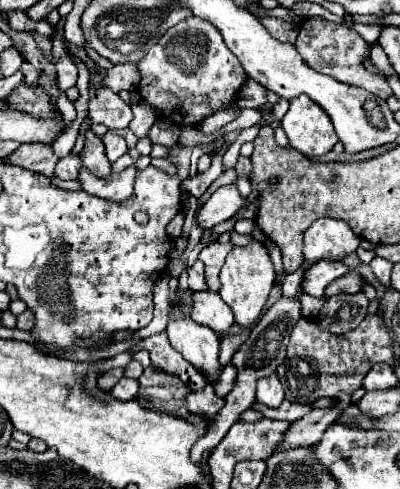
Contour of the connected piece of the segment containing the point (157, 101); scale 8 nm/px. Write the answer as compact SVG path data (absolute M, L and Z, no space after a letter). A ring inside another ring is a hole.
M191 16L169 28L163 38L149 48L137 64L141 82L137 94L143 104L153 108L157 118L167 118L177 126L199 128L201 122L223 110L235 100L247 74L237 56L225 46L223 36L213 24Z

